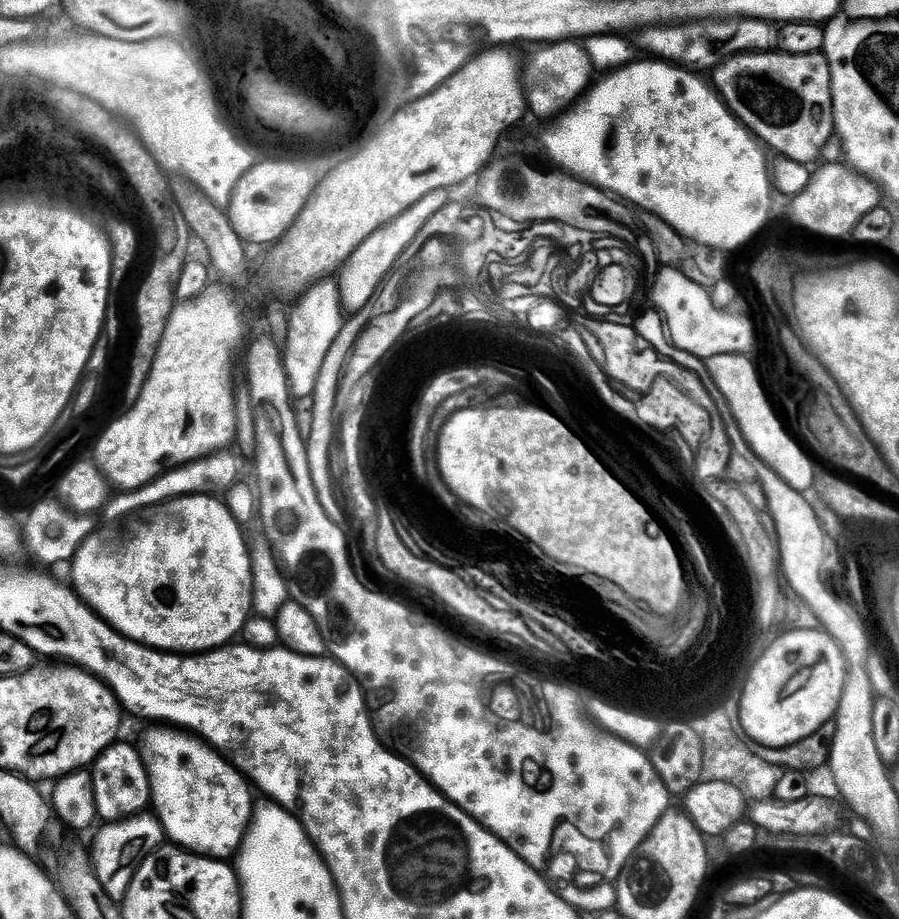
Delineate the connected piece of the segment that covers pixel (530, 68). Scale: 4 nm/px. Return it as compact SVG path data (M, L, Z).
M557 41L548 45L528 60L522 68L522 87L529 109L538 116L555 117L587 91L592 77L592 63L583 45L577 41Z

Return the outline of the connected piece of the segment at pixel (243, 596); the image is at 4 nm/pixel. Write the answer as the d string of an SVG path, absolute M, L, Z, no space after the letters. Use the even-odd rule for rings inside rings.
M199 494L182 496L180 499L173 499L171 502L165 503L159 509L160 513L156 516L156 521L145 530L141 536L136 536L129 542L125 548L120 548L117 552L112 552L112 544L108 540L103 540L95 534L89 535L84 543L75 549L72 560L72 580L71 587L77 596L92 609L107 624L112 625L117 632L121 632L123 636L130 640L136 640L140 644L144 644L148 648L155 648L161 652L171 652L173 654L199 654L202 652L211 652L214 648L223 648L231 645L232 640L241 635L245 625L253 615L253 597L252 597L252 553L250 544L244 541L245 529L232 516L231 510L223 499L217 498L212 494Z

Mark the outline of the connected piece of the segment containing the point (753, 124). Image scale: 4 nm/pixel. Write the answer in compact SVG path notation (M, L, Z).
M773 50L771 52L741 52L738 56L729 56L726 60L721 60L715 65L716 73L710 76L711 83L714 85L714 91L724 105L736 115L737 120L760 141L765 149L773 148L777 153L777 157L785 160L793 160L799 164L811 165L812 160L816 160L820 156L820 151L827 146L831 140L834 140L834 125L832 123L832 75L830 74L830 66L828 58L823 54L790 54L783 50Z

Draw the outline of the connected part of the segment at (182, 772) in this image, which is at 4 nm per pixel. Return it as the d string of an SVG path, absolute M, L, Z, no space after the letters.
M161 729L147 734L144 744L142 743L142 755L150 778L151 807L156 819L164 827L165 837L173 845L195 852L197 856L210 856L213 860L222 861L235 857L243 847L244 838L252 826L253 785L246 779L245 773L232 767L221 753L213 750L201 739L184 732L178 734L176 732L179 731L176 730Z

